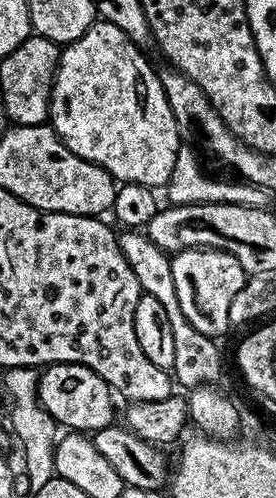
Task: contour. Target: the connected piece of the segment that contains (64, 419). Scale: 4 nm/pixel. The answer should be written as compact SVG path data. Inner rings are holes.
M84 365L46 366L39 373L37 396L39 406L51 416L56 426L67 431L103 429L116 420L116 398L113 396L111 386L105 383L105 379L101 379L101 375L89 371L89 367Z

